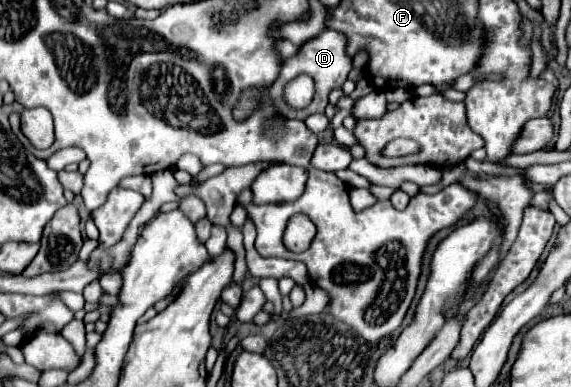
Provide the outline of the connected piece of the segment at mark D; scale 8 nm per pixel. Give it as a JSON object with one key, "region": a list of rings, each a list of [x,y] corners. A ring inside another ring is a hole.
{"region":[[[325,30],[325,32],[319,34],[317,38],[309,40],[307,44],[303,44],[297,56],[285,60],[283,70],[281,70],[277,82],[275,82],[275,84],[269,88],[269,92],[267,92],[267,94],[275,100],[275,106],[279,108],[279,112],[281,112],[285,118],[305,120],[307,116],[325,110],[325,106],[327,106],[327,102],[329,102],[329,100],[327,100],[329,92],[331,92],[333,88],[337,88],[337,86],[343,86],[343,82],[347,80],[347,74],[349,74],[351,68],[353,68],[353,58],[345,52],[345,48],[347,48],[347,36],[345,36],[345,34],[335,32],[335,30]],[[299,74],[307,74],[307,76],[311,76],[313,82],[315,82],[315,96],[313,96],[309,108],[305,108],[305,110],[293,110],[293,108],[289,108],[289,104],[285,104],[285,100],[283,100],[283,88],[285,88],[285,84],[291,82],[291,80],[293,80],[295,76],[299,76]]]}

